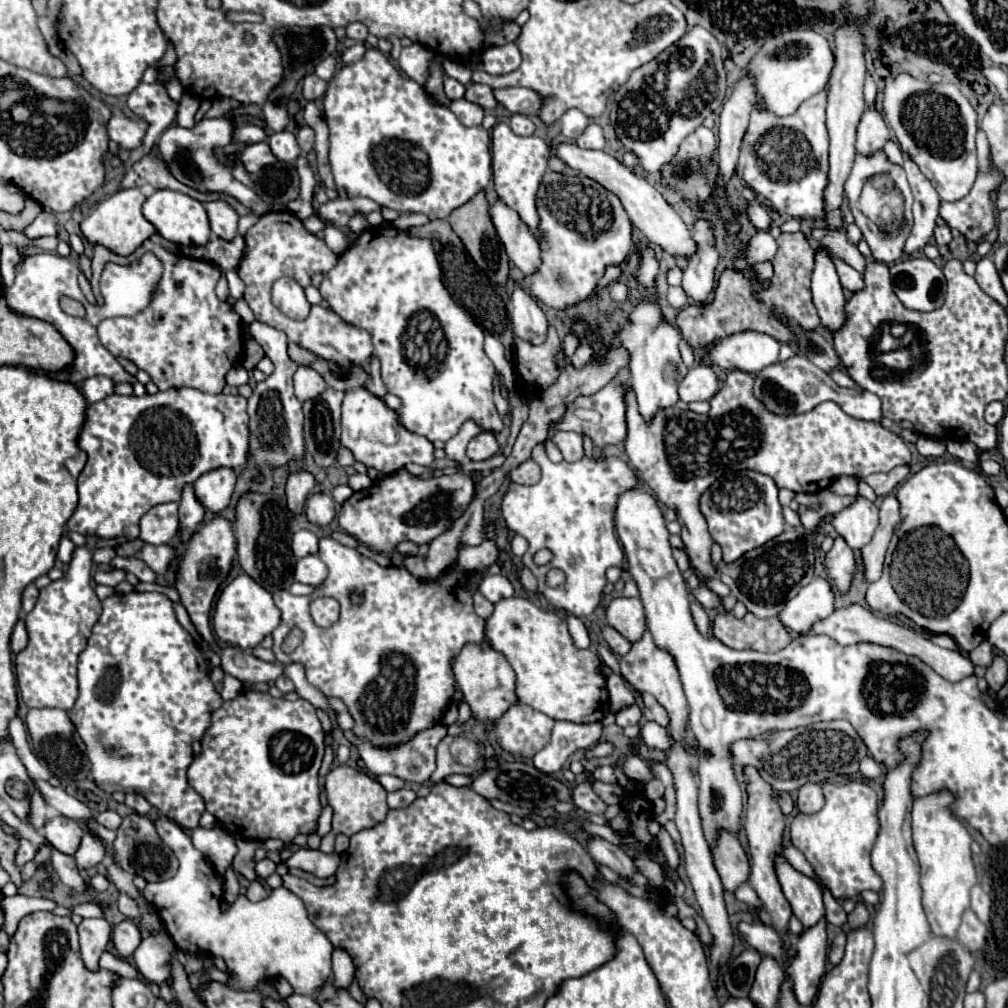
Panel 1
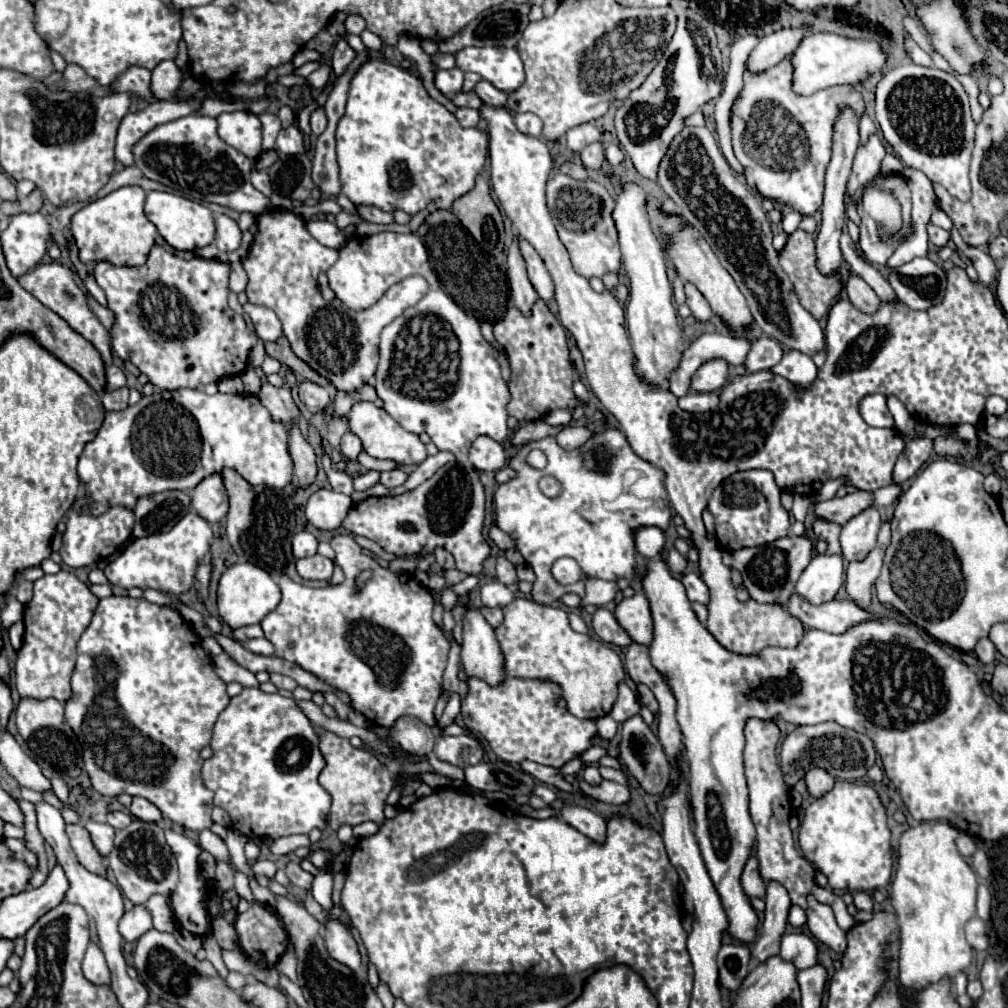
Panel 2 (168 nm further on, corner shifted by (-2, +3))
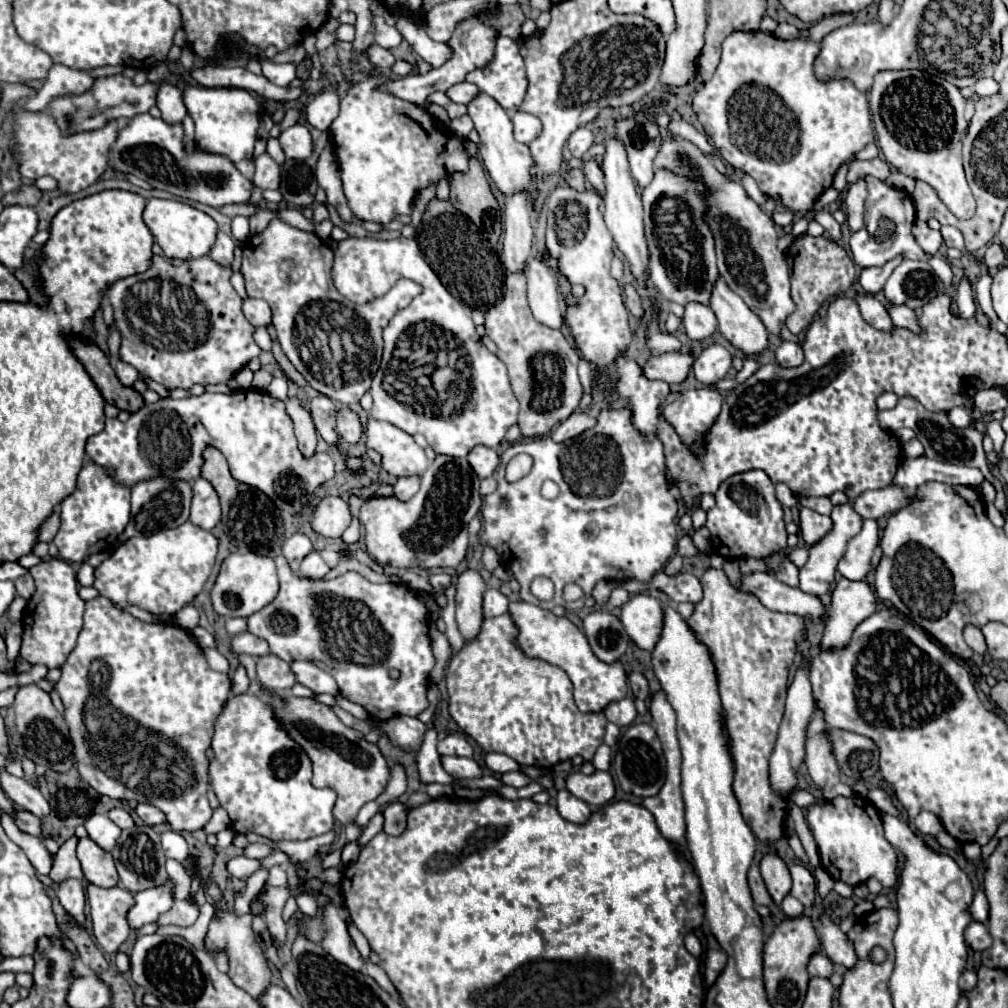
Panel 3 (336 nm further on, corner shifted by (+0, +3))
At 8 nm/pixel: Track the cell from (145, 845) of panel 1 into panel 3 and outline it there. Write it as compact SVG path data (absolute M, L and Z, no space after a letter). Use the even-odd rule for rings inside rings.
M134 826L134 828L122 830L122 836L120 836L116 848L112 850L112 856L114 856L116 868L118 868L122 886L126 890L130 890L132 894L158 886L168 878L166 868L164 868L166 856L164 856L162 844L160 844L160 836L150 826Z

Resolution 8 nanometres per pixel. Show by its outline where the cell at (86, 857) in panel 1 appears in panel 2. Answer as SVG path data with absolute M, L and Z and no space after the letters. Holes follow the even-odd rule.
M88 820L84 826L90 832L92 844L98 850L98 854L100 856L108 856L110 850L114 848L114 828L110 824L96 822L96 820Z

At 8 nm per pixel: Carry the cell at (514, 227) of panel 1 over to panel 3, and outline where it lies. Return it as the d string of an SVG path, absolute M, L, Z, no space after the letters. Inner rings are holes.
M528 260L528 302L534 318L554 330L560 330L564 316L558 302L558 284L544 262Z

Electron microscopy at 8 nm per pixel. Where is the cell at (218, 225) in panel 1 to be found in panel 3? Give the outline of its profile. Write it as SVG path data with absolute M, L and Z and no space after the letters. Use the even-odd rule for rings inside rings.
M222 230L218 232L218 240L216 240L216 244L214 244L214 248L210 250L210 258L214 260L214 262L218 262L220 266L226 266L226 268L230 268L230 264L232 264L232 260L234 260L234 238L232 236L228 236L228 234L224 234Z

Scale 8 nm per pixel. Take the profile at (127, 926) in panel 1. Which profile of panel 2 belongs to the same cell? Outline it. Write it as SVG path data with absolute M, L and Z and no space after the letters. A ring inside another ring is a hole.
M134 906L120 918L120 934L126 942L136 942L144 932L152 928L152 918L144 906Z

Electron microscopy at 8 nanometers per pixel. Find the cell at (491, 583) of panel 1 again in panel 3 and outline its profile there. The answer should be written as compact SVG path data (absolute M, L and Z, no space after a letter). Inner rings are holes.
M492 588L486 590L484 592L484 606L482 606L484 618L494 618L494 616L508 612L508 604L510 604L510 600L500 590L492 590Z

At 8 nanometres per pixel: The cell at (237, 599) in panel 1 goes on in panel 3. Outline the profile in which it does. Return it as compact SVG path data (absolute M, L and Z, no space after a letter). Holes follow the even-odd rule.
M256 552L230 554L220 568L216 584L212 588L212 604L220 616L252 616L262 610L274 596L278 594L278 576L276 566L270 556L262 556Z

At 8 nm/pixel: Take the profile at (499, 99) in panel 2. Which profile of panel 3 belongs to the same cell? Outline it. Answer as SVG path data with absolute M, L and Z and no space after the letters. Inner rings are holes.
M460 82L446 90L446 96L456 104L468 104L476 94L478 94L478 88L474 88L474 84L470 82Z

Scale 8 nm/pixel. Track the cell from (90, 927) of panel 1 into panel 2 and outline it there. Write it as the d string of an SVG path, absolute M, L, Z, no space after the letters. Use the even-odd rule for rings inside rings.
M90 942L84 962L82 962L82 972L92 984L108 984L110 982L110 972L104 960L104 954L100 952L100 946Z

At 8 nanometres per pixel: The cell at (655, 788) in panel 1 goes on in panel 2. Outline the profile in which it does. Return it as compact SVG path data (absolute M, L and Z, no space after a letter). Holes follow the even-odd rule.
M636 714L632 718L628 718L622 724L622 742L620 742L620 760L624 762L624 766L630 770L630 774L640 782L640 786L648 792L648 794L656 794L660 796L664 792L664 788L670 782L670 768L668 768L668 758L664 754L664 748L660 746L658 738L654 736L654 732L644 724L642 716Z

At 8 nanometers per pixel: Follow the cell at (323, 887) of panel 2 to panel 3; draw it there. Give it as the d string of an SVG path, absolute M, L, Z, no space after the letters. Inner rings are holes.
M330 904L326 908L322 908L324 914L324 924L328 928L326 938L322 942L322 948L334 956L334 960L338 960L340 964L346 964L352 970L362 970L364 968L364 960L360 956L360 952L356 950L352 938L346 932L346 922L340 916L340 908Z

